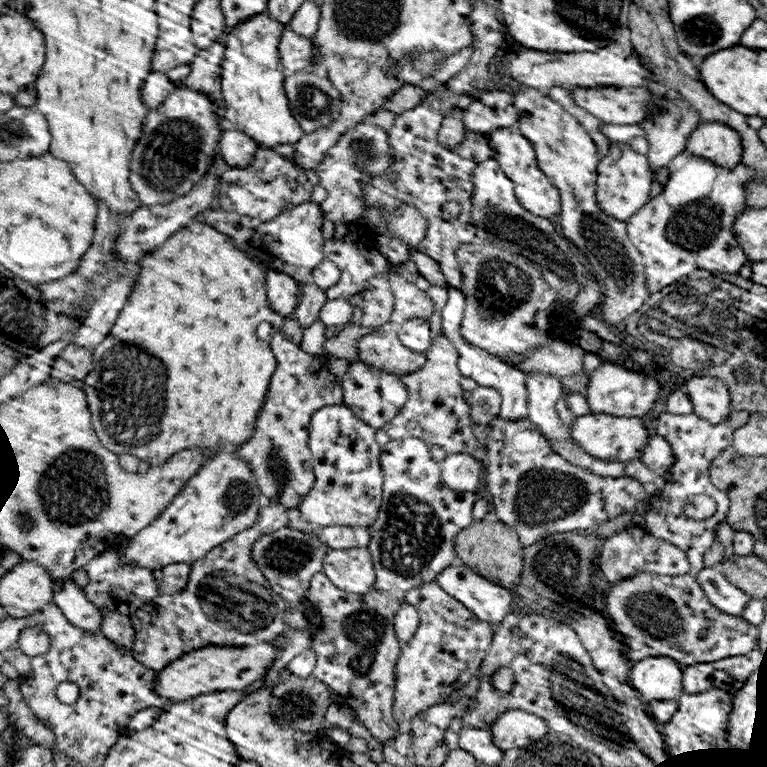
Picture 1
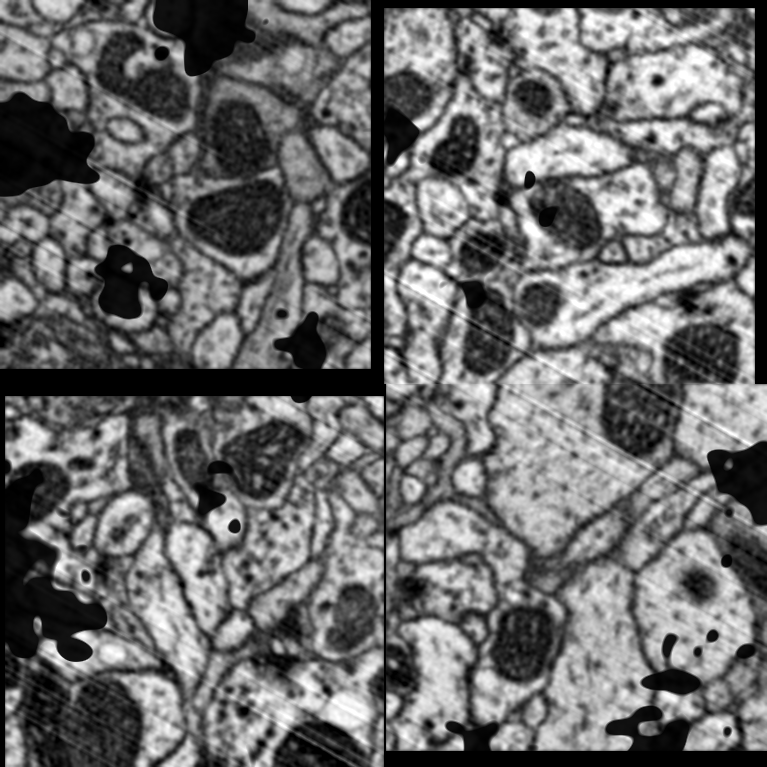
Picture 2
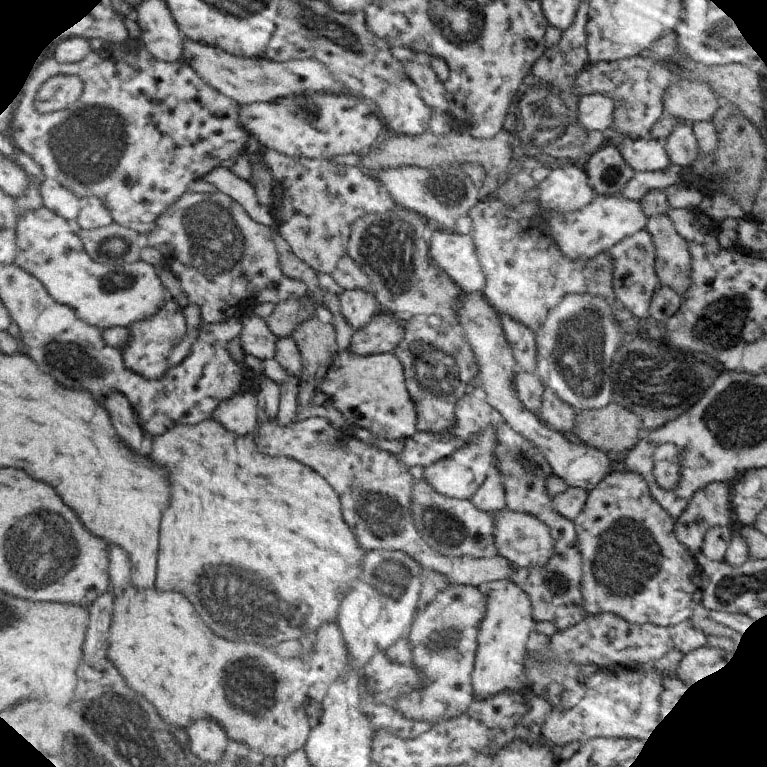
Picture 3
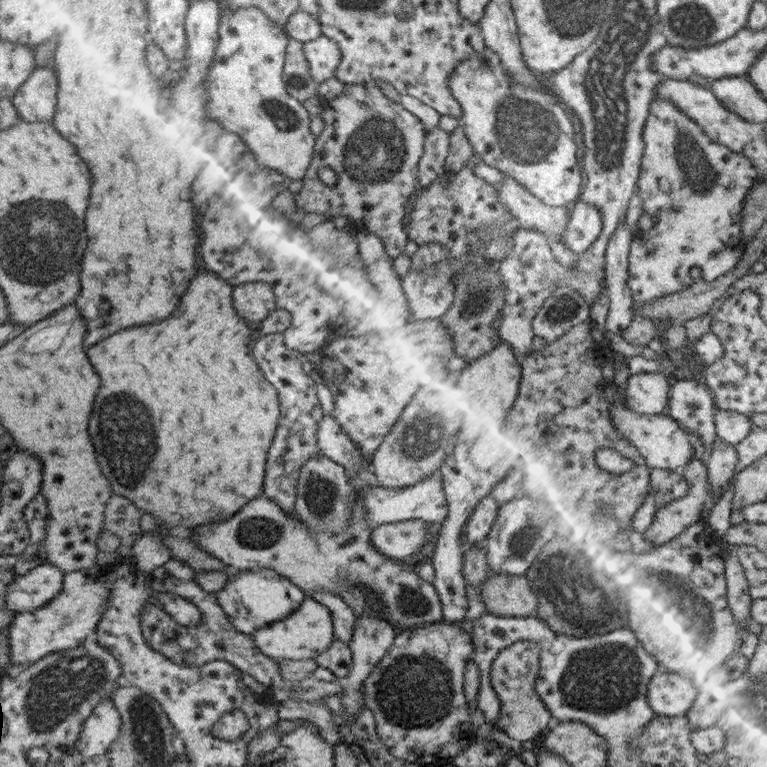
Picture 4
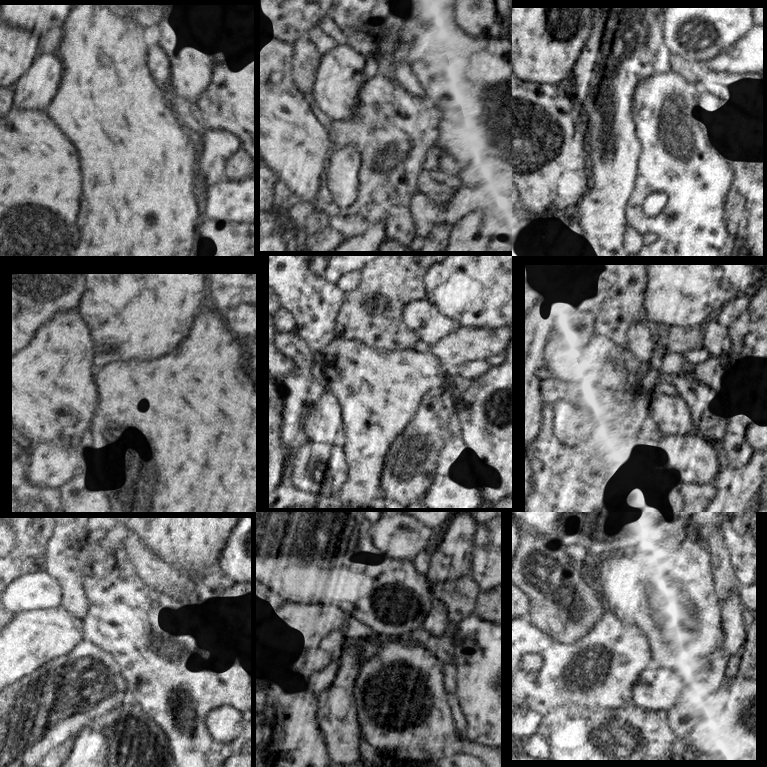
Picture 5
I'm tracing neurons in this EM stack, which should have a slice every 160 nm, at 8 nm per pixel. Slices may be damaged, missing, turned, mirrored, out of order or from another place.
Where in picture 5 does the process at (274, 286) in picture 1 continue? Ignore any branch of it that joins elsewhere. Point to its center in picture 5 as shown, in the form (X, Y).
(248, 320)

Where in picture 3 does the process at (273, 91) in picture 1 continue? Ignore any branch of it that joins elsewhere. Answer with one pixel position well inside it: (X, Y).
(51, 249)

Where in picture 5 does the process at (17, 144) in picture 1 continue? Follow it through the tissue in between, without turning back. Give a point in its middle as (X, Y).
(38, 88)

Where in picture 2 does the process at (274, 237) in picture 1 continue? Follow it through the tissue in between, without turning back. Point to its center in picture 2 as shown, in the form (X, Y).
(513, 662)

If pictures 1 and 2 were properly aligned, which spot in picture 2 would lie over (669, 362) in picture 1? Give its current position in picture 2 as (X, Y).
(87, 324)

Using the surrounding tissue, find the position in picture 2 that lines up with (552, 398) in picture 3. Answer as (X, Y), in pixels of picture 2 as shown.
(302, 213)

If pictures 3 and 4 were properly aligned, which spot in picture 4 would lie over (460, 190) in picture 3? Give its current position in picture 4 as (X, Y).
(573, 306)

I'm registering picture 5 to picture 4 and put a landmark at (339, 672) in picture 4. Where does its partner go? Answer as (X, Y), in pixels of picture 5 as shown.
(325, 673)

